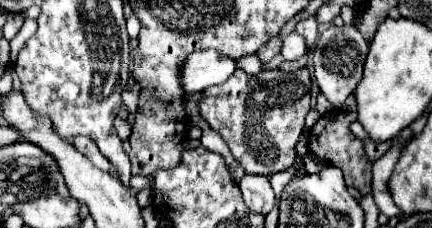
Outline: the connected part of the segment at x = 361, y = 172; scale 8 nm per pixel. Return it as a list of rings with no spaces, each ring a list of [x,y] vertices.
[[[335,111],[323,115],[313,127],[311,127],[311,137],[309,137],[309,151],[321,159],[327,159],[331,165],[341,167],[345,175],[345,183],[353,185],[361,195],[371,193],[371,163],[369,163],[369,175],[367,175],[367,159],[365,159],[365,149],[363,143],[349,131],[349,123],[355,121],[355,111]]]

